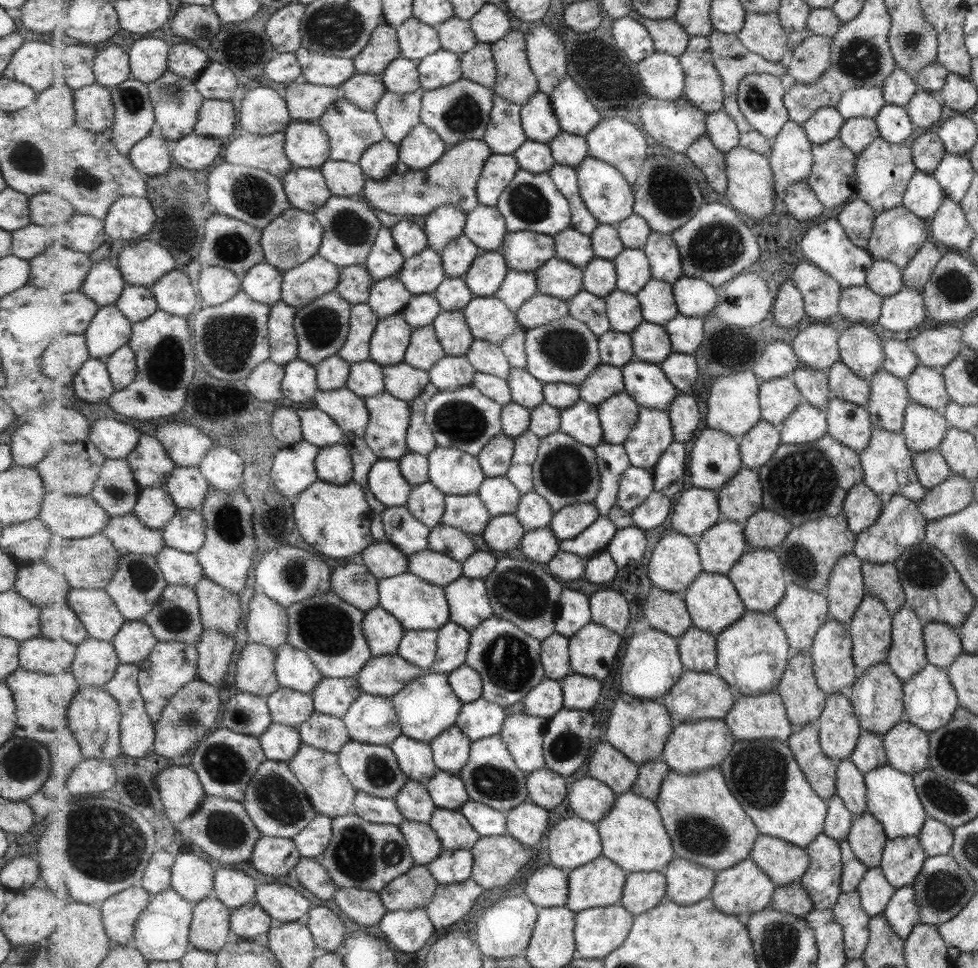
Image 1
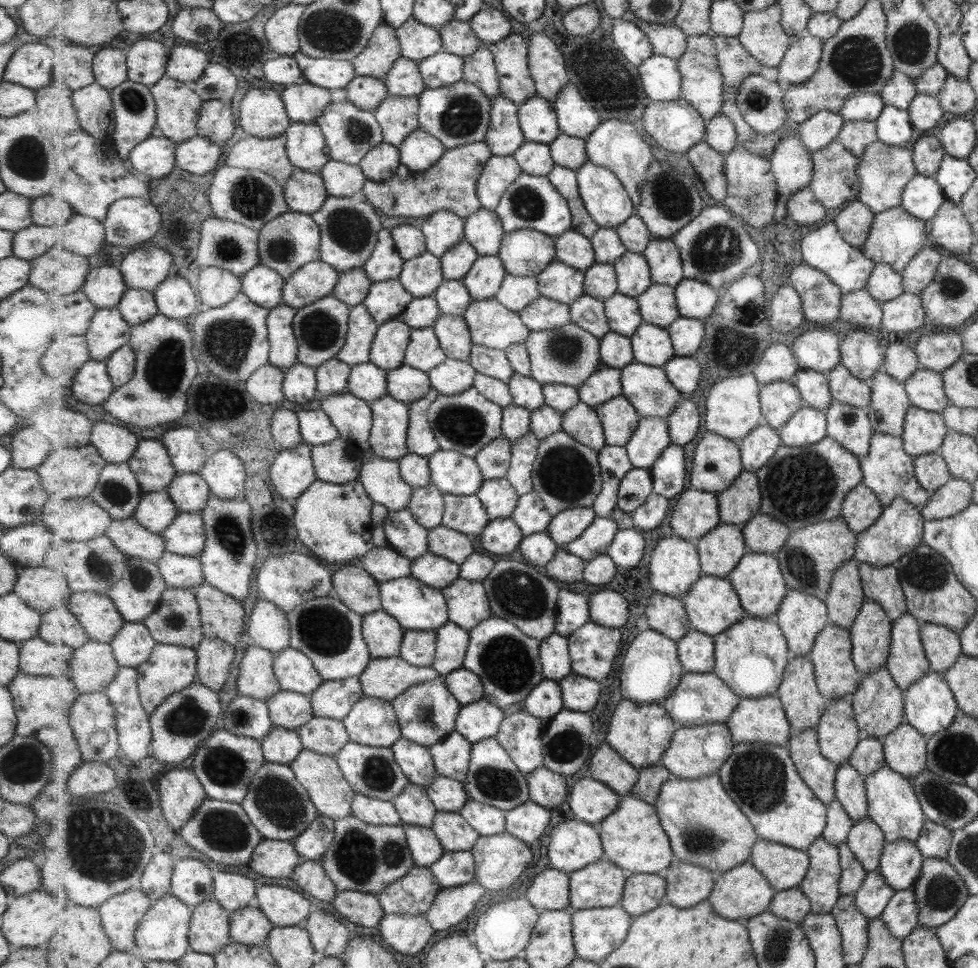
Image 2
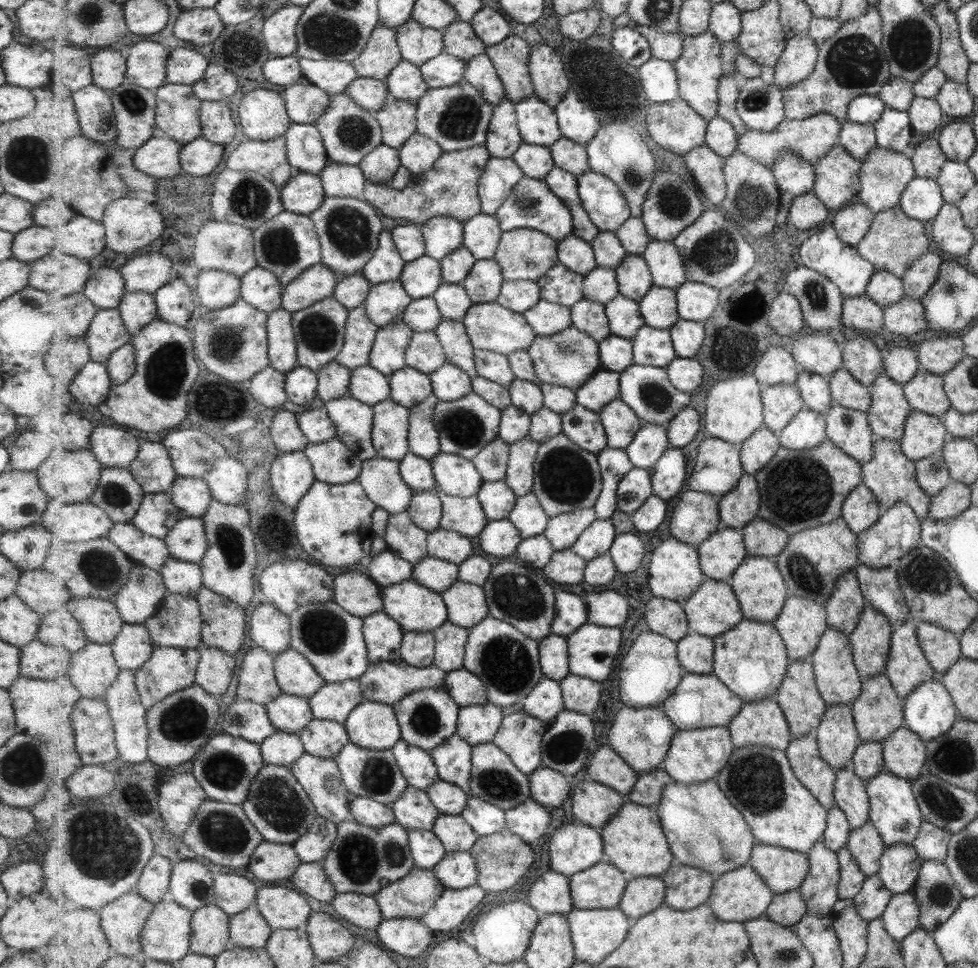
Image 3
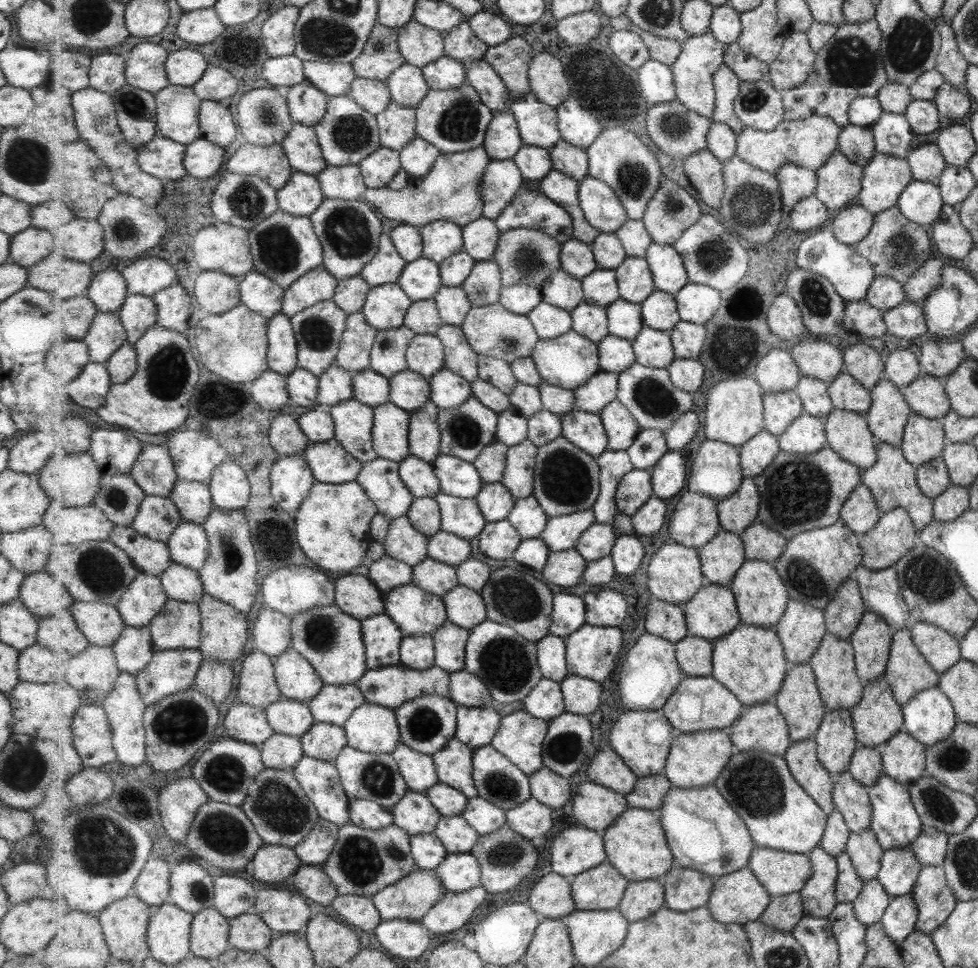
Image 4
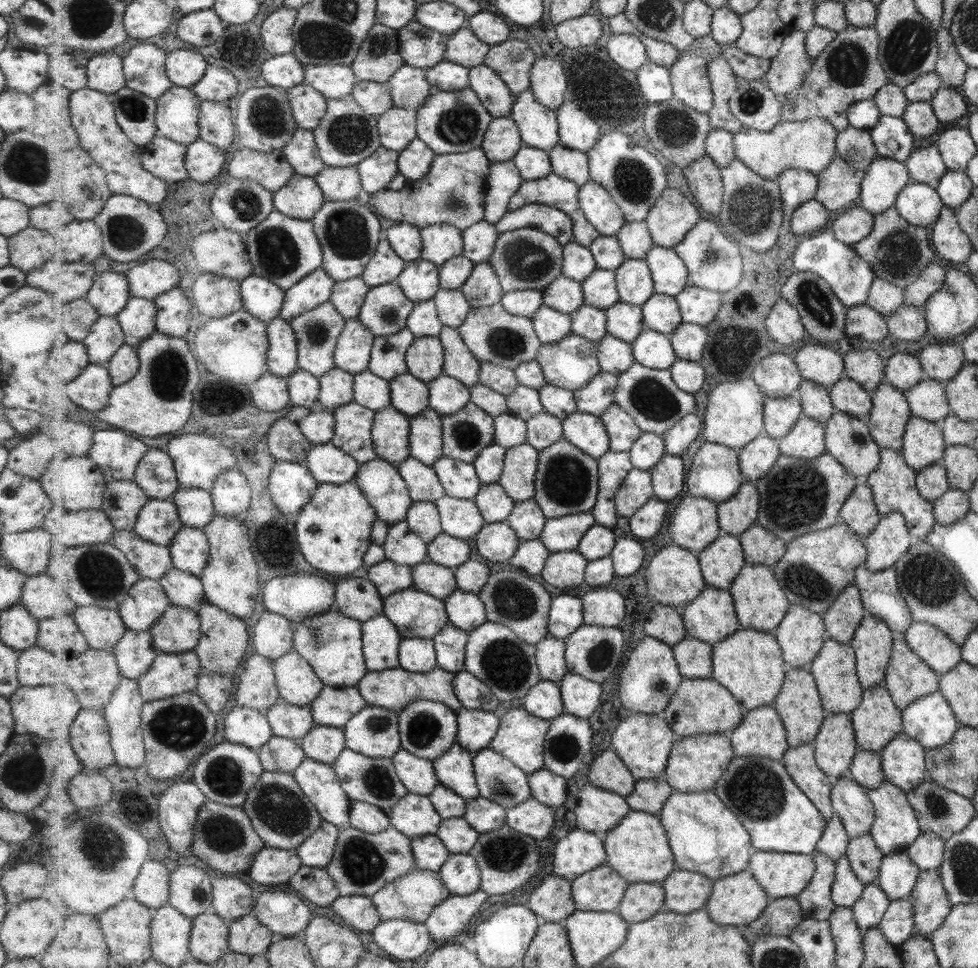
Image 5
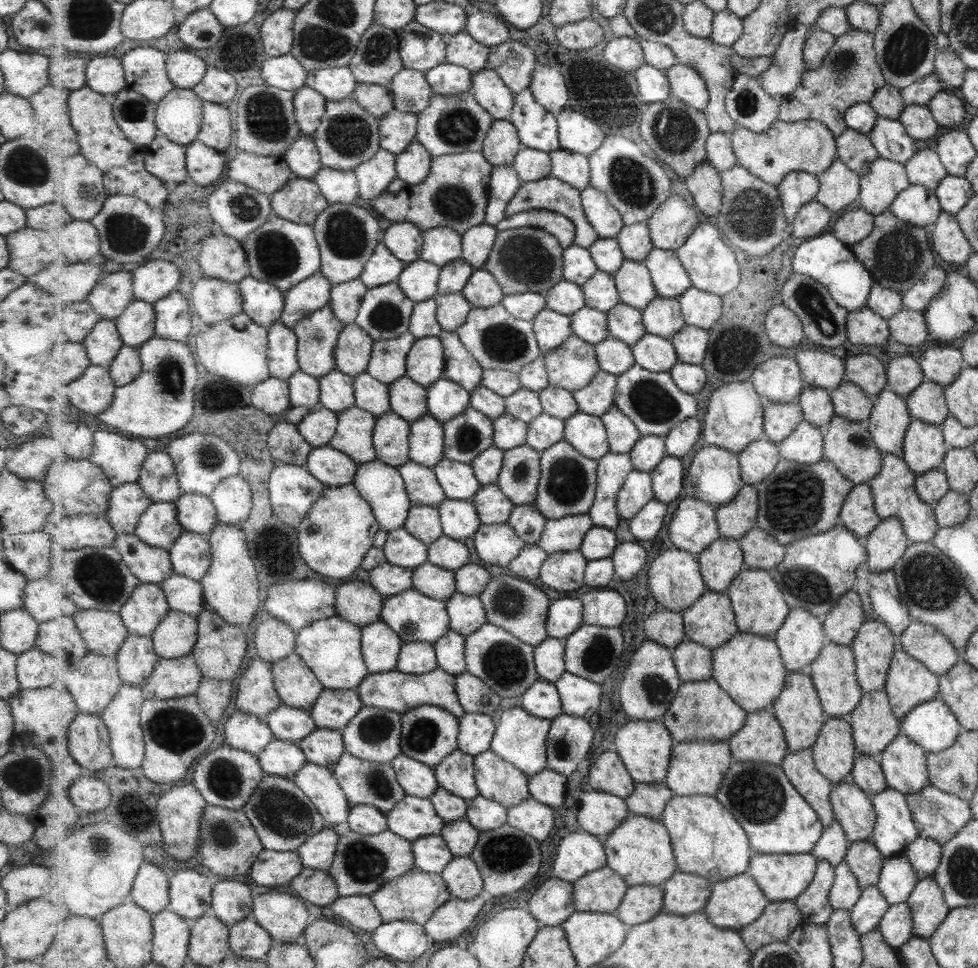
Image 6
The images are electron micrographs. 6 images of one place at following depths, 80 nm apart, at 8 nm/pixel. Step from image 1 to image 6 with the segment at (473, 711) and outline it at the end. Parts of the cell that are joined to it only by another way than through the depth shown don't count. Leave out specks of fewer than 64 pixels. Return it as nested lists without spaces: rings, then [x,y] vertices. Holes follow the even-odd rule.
[[[465,713],[460,718],[458,748],[476,757],[492,749],[495,733],[496,726],[491,715]]]

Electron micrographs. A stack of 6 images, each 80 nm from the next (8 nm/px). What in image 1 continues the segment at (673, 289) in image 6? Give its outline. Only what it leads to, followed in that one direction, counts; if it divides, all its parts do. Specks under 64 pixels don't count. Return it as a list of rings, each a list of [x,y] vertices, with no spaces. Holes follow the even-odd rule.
[[[652,231],[644,251],[652,266],[652,278],[675,284],[684,276],[681,253],[671,234]]]

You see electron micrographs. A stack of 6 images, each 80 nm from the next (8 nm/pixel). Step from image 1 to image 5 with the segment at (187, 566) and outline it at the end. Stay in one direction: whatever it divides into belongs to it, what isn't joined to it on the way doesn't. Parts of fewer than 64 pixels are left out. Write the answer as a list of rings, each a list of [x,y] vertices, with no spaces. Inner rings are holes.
[[[174,567],[163,578],[160,578],[165,592],[172,604],[198,610],[204,605],[206,594],[204,582],[186,570]]]

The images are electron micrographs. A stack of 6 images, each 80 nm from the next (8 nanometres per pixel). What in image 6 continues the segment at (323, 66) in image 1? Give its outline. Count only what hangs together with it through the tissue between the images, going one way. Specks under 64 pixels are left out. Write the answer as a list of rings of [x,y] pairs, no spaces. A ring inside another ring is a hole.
[[[331,67],[311,70],[306,85],[318,90],[325,98],[340,101],[353,97],[359,84],[349,67]]]

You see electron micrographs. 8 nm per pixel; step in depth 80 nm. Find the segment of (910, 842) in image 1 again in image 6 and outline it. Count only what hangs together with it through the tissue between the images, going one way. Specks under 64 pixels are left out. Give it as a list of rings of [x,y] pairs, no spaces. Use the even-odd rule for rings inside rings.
[[[905,854],[883,859],[876,887],[889,905],[906,903],[917,879]]]

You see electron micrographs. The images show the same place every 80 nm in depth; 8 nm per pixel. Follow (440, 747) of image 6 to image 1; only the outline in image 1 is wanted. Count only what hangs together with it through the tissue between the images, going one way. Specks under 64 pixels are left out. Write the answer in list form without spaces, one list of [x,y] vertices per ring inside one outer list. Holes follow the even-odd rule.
[[[432,670],[426,672],[423,677],[410,682],[391,699],[400,718],[402,734],[427,743],[431,743],[440,734],[452,728],[464,708],[464,702],[456,695],[450,685],[449,676]]]

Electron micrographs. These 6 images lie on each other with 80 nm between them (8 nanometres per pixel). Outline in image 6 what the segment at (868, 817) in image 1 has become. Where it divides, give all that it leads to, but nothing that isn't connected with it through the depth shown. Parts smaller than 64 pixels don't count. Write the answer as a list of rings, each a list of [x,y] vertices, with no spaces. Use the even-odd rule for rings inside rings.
[[[869,839],[852,842],[844,861],[862,889],[874,886],[879,881],[883,856]]]

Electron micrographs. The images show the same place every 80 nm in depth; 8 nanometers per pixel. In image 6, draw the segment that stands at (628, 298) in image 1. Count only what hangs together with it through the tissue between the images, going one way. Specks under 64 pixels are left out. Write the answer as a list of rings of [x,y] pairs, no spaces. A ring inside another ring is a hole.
[[[621,301],[608,312],[608,329],[611,337],[621,339],[633,347],[646,333],[644,313]]]

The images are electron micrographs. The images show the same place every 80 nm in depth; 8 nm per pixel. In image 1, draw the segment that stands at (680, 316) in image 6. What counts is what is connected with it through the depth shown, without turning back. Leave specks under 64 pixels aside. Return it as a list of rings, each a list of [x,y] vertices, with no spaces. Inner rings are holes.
[[[652,278],[636,297],[640,299],[645,321],[665,326],[680,313],[670,282]]]

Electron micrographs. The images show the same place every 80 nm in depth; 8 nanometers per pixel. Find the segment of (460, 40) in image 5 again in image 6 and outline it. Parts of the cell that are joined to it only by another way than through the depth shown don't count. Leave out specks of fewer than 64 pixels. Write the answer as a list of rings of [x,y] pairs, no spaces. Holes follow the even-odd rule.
[[[465,30],[448,38],[448,57],[446,63],[463,66],[472,72],[488,66],[490,48],[477,42],[472,34]]]

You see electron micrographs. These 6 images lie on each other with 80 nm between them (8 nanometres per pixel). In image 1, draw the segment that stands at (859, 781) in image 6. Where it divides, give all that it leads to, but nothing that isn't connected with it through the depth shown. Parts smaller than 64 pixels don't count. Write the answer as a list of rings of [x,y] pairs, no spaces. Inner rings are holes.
[[[865,731],[865,734],[862,734],[860,740],[856,742],[856,749],[853,750],[848,759],[857,767],[857,770],[860,770],[863,774],[885,765],[887,756],[884,754],[883,738],[873,732]]]

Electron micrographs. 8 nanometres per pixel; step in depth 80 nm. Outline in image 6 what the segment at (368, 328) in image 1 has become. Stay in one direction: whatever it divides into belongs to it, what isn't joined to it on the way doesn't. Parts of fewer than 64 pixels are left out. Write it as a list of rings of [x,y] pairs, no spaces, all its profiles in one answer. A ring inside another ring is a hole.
[[[356,322],[341,331],[336,346],[336,368],[354,378],[366,372],[371,362],[375,340]]]

